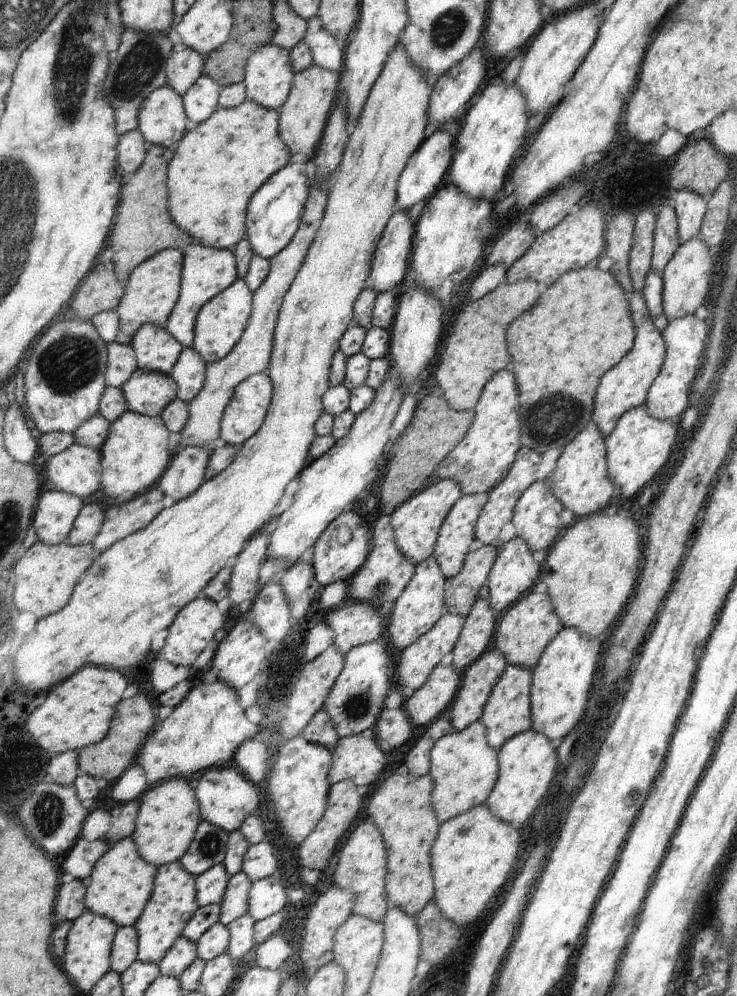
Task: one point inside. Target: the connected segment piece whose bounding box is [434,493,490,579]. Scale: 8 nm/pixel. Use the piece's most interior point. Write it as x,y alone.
457,538

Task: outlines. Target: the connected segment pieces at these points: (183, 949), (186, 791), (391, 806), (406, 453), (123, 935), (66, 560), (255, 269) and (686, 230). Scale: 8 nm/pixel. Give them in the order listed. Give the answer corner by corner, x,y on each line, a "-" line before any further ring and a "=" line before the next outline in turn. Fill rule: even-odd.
181,936
159,963
161,974
178,979
197,959
198,944
=
183,777
169,779
149,788
139,798
140,811
135,832
132,834
133,840
138,844
139,854
149,864
156,867
165,866
180,861
183,855
194,842
195,833
198,831
199,823
203,821
202,810
198,796
189,786
189,780
=
398,770
379,785
367,805
369,819
382,832
389,853
386,889
391,907
399,907
415,918
435,896
432,848
441,824
433,806
434,788
430,774
416,777
=
429,394
424,397
418,404
409,428
396,440
399,449
390,456
389,468
383,477
380,490
381,503
389,504
393,509
397,509
417,490
427,486
450,452
454,451
467,436
474,423
475,415
475,410
456,411
450,406
445,396
433,398
=
121,927
114,940
111,955
111,968
123,974
138,960
138,930
135,927
=
37,541
27,549
27,556
15,564
15,602
19,604
19,610
31,610
37,616
47,616
51,612
60,611
63,606
69,604
73,588
83,578
85,570
93,564
97,558
94,552
95,543
86,545
73,545
69,542
58,545
45,544
=
306,163
288,164
267,180
250,200
246,218
246,234
256,255
244,279
253,292
267,280
271,268
270,260
291,244
295,233
301,228
306,204
310,198
310,185
=
683,189
673,194
674,209
678,216
678,231
681,244
700,236
706,199
693,191

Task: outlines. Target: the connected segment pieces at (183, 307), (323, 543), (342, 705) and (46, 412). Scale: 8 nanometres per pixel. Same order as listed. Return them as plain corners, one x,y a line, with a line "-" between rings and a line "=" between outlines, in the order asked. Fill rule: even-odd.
202,242
190,244
184,248
183,253
185,260
182,270
182,294
165,327
184,348
187,348
194,346
199,312
238,279
238,260
231,250
213,248
=
351,510
344,513
330,524
329,528
321,535
321,538
314,544
314,559
312,565
315,569
316,579
325,587
337,581
349,582
360,568
367,562
370,556
370,544
373,532
369,531
365,520
-
349,528
350,539
345,546
339,542
339,530
=
383,640
359,645
346,654
346,666
327,697
324,708
331,715
338,735
350,737
373,728
385,708
386,696
397,685
395,660
=
74,317
72,320
62,319
56,321
37,342
37,346
33,348
33,354
29,358
29,368
24,372
24,388
25,388
25,397
28,405
28,412
30,417
36,424
36,428
41,433
54,433
54,432
64,432
69,434
74,434
75,443
78,445
83,445
84,447
89,447
95,450
100,451
101,447
105,444
107,438
109,438
109,431
111,428
111,422
109,422
104,416
98,414
100,409
100,402
103,398
103,395
106,392
108,387
108,382
106,379
106,374
109,368
109,353
108,353
108,344
103,340
103,337
99,334
98,328
92,323
92,320
81,319

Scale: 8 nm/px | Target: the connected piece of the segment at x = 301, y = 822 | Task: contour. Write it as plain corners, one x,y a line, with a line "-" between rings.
302,734
282,741
274,752
264,784
269,784
267,794
274,804
278,827
290,842
301,846
326,815
332,787
329,776
334,760
333,752
323,745
309,742

